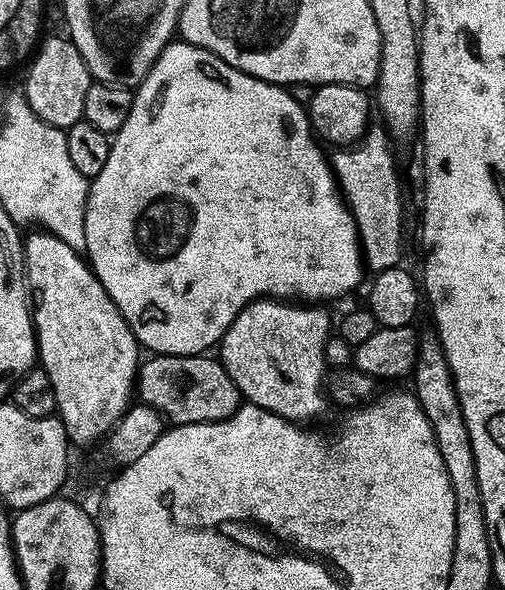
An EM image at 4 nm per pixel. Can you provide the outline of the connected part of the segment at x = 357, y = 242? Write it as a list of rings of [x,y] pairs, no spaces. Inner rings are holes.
[[[172,41],[169,42],[168,46],[161,48],[157,58],[153,60],[149,70],[145,72],[144,79],[135,88],[132,104],[129,106],[128,115],[125,117],[124,124],[111,136],[106,163],[102,165],[102,171],[100,173],[91,176],[88,185],[88,200],[86,201],[84,224],[86,225],[87,262],[96,274],[96,280],[103,285],[106,293],[114,301],[114,305],[122,313],[124,320],[130,325],[136,342],[140,344],[141,348],[148,350],[149,347],[149,352],[158,355],[199,355],[207,352],[209,349],[215,348],[219,344],[220,340],[224,338],[226,329],[234,321],[234,317],[247,303],[255,303],[256,300],[265,297],[275,297],[280,301],[288,301],[291,299],[296,301],[324,301],[320,299],[336,299],[339,295],[344,295],[347,291],[352,291],[359,285],[360,259],[362,263],[361,232],[358,230],[356,221],[352,217],[349,204],[342,198],[342,192],[336,182],[336,176],[332,170],[329,156],[327,154],[324,156],[323,149],[325,150],[325,148],[318,142],[317,136],[313,132],[312,124],[308,122],[308,113],[305,104],[303,102],[299,103],[288,91],[291,90],[285,89],[283,86],[275,83],[267,83],[253,75],[242,73],[238,69],[226,65],[226,61],[222,61],[214,53],[210,53],[201,47],[196,47],[193,43],[183,41]]]

